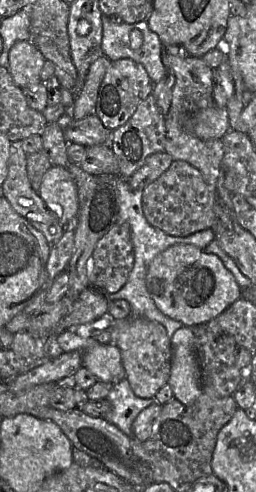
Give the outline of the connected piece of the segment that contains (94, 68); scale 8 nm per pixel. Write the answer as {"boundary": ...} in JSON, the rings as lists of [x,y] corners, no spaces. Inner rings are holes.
{"boundary":[[[102,54],[89,67],[82,89],[74,98],[74,120],[94,113],[99,87],[110,63],[110,59]]]}

